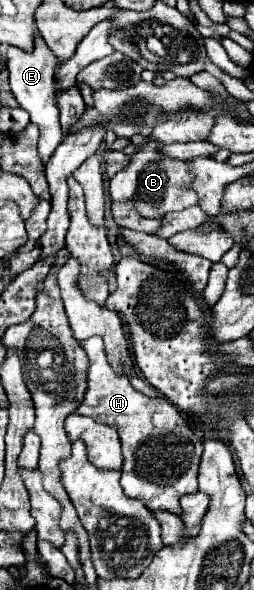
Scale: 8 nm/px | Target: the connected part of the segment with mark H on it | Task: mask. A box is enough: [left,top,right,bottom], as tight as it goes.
[80,337,202,515]

